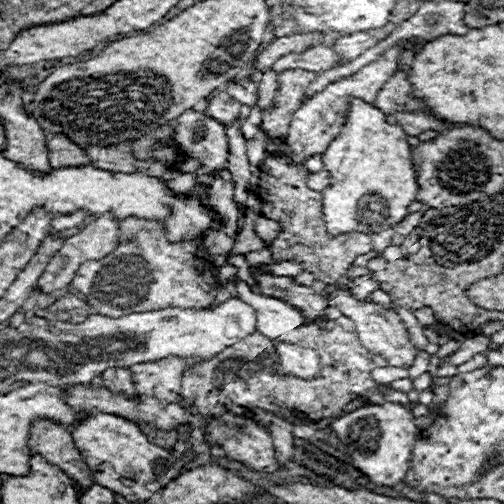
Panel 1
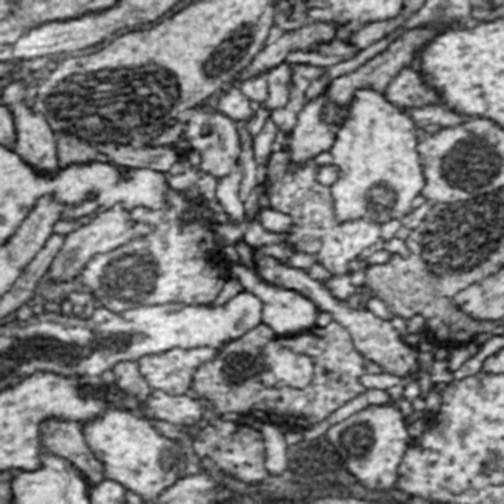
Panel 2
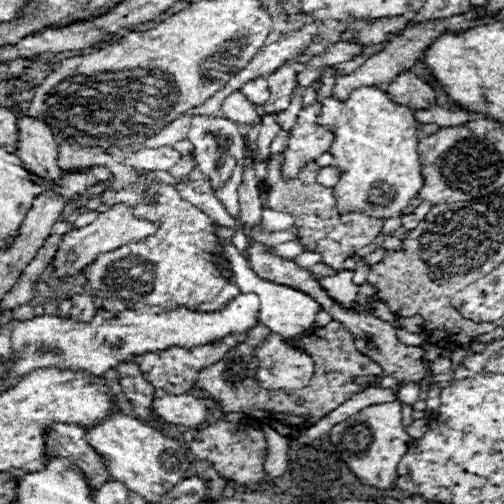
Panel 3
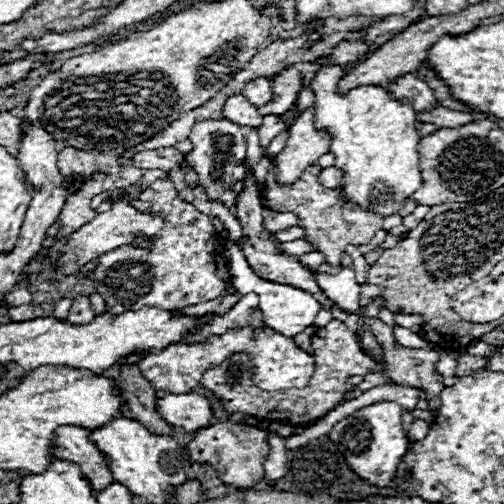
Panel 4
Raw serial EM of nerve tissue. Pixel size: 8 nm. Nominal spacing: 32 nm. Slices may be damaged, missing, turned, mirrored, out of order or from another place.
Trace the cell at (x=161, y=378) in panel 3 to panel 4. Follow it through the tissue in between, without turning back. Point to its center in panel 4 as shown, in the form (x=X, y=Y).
(x=178, y=369)

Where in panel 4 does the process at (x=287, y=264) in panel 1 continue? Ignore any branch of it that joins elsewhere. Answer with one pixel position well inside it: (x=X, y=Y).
(x=313, y=259)

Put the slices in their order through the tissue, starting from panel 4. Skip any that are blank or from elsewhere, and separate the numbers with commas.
4, 3, 2, 1

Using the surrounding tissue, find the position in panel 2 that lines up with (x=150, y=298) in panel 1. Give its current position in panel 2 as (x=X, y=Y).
(x=158, y=291)

